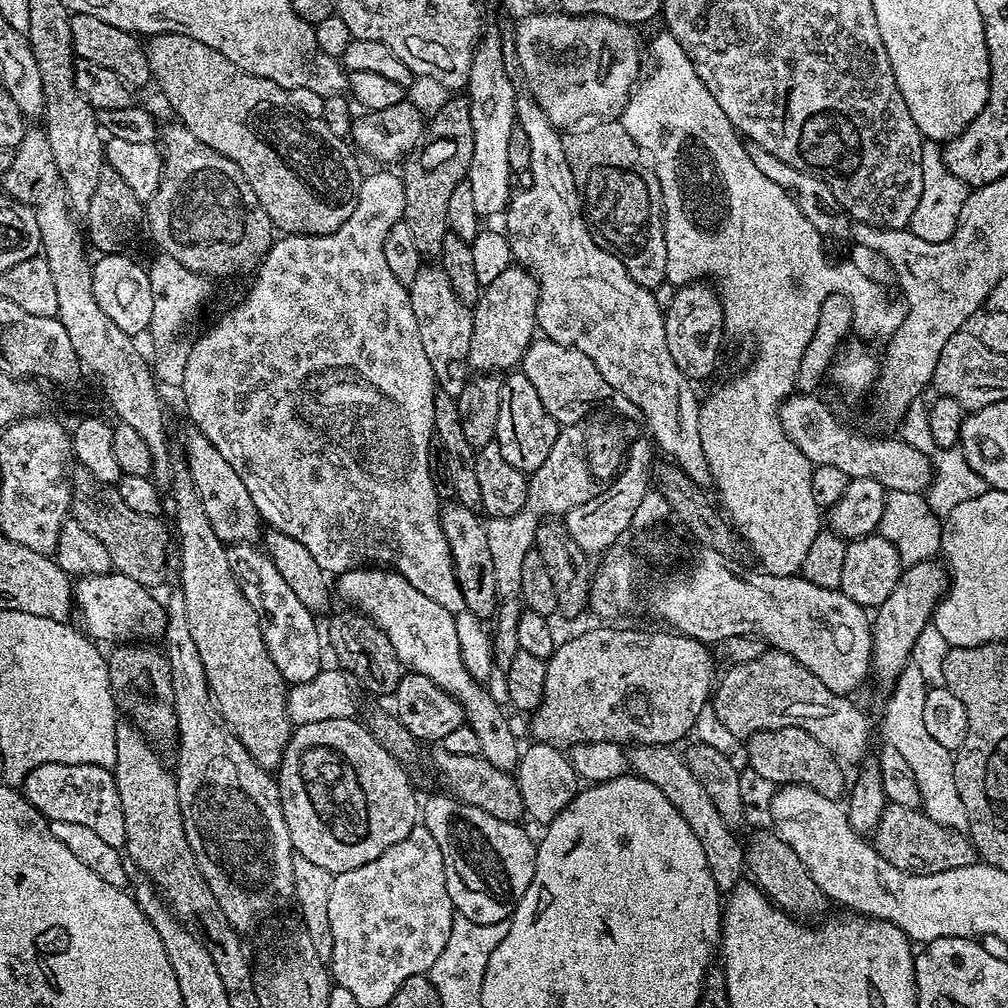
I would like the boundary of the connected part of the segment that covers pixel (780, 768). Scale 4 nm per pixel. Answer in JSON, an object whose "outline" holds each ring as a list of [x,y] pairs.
{"outline":[[[779,728],[778,730],[762,730],[747,737],[749,760],[748,767],[762,775],[775,786],[785,784],[805,784],[807,788],[818,790],[832,800],[840,800],[845,795],[844,772],[841,761],[818,742],[806,730],[801,728]]]}

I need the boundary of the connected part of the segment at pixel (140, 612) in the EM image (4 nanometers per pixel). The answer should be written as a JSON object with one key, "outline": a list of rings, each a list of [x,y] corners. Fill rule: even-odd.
{"outline":[[[115,570],[79,577],[74,584],[74,608],[77,613],[80,611],[79,623],[83,631],[96,642],[132,642],[135,636],[141,636],[144,639],[141,641],[148,642],[151,636],[163,637],[168,613],[165,605],[159,604],[148,592],[151,591],[145,585]]]}

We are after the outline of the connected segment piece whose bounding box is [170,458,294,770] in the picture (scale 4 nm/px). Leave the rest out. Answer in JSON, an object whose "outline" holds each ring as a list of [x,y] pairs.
{"outline":[[[182,458],[172,460],[171,488],[172,512],[176,515],[174,540],[180,543],[179,595],[186,602],[190,638],[198,646],[208,689],[224,723],[246,746],[254,762],[269,770],[279,769],[294,727],[286,706],[289,685],[270,659],[270,650],[262,642],[258,614],[254,614],[254,606],[246,602],[246,594],[242,594],[234,578],[228,548],[214,534],[202,498],[194,490],[194,478],[190,478],[188,464]]]}

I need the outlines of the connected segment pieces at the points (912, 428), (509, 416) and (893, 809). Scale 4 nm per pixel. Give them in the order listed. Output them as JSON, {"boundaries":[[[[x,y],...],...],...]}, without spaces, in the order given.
{"boundaries":[[[[927,393],[915,397],[910,402],[910,406],[907,407],[907,412],[903,419],[899,421],[898,428],[900,428],[900,432],[898,432],[898,438],[906,442],[907,445],[914,446],[919,452],[931,456],[932,481],[924,497],[928,505],[930,505],[932,512],[935,512],[938,516],[945,516],[950,510],[954,510],[959,503],[978,497],[986,488],[979,474],[968,465],[963,448],[959,445],[948,449],[936,448],[930,431],[930,406],[931,399]]],[[[512,370],[503,377],[504,385],[500,391],[502,406],[498,406],[498,426],[494,443],[502,450],[502,458],[510,462],[519,472],[531,474],[546,462],[550,449],[558,438],[561,425],[542,406],[542,398],[538,398],[538,390],[534,390],[530,378],[526,378],[523,370]]],[[[891,802],[886,804],[878,820],[874,846],[886,862],[898,866],[903,872],[913,872],[919,876],[938,874],[942,870],[958,870],[958,866],[970,866],[978,860],[976,847],[965,833],[934,822],[920,808]]]]}

